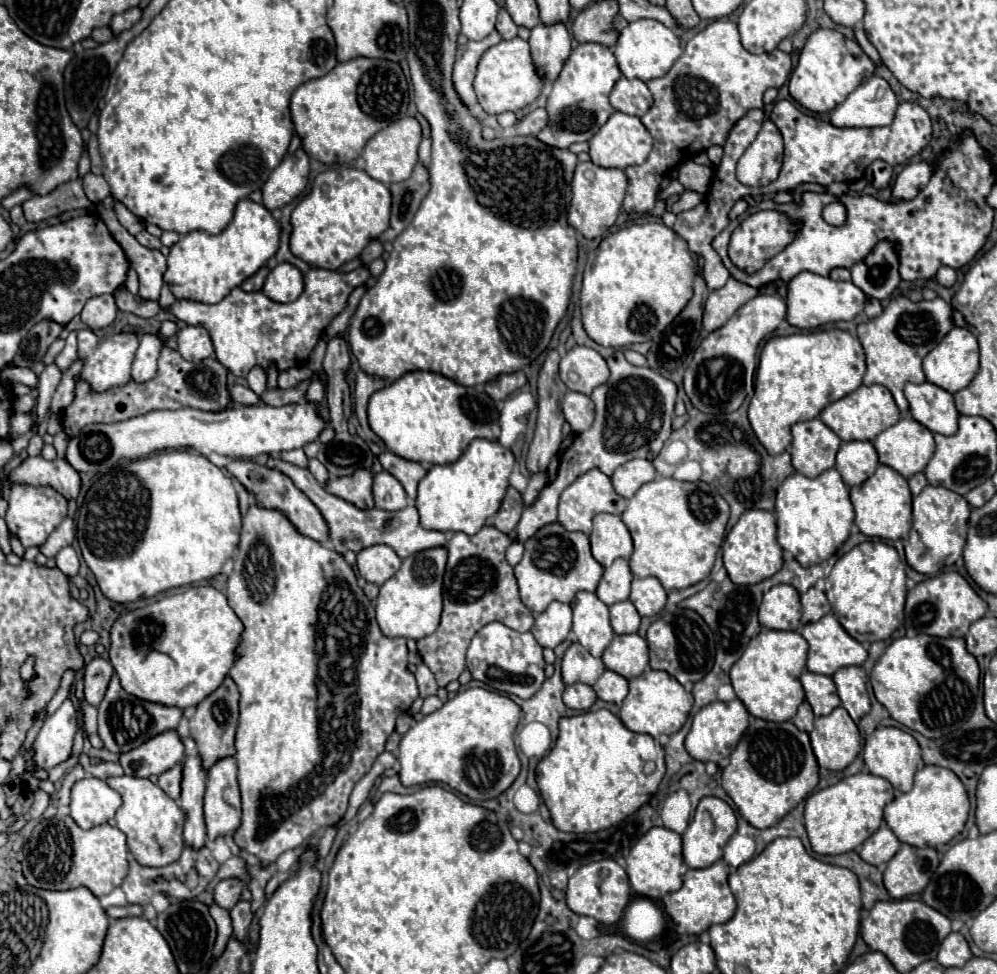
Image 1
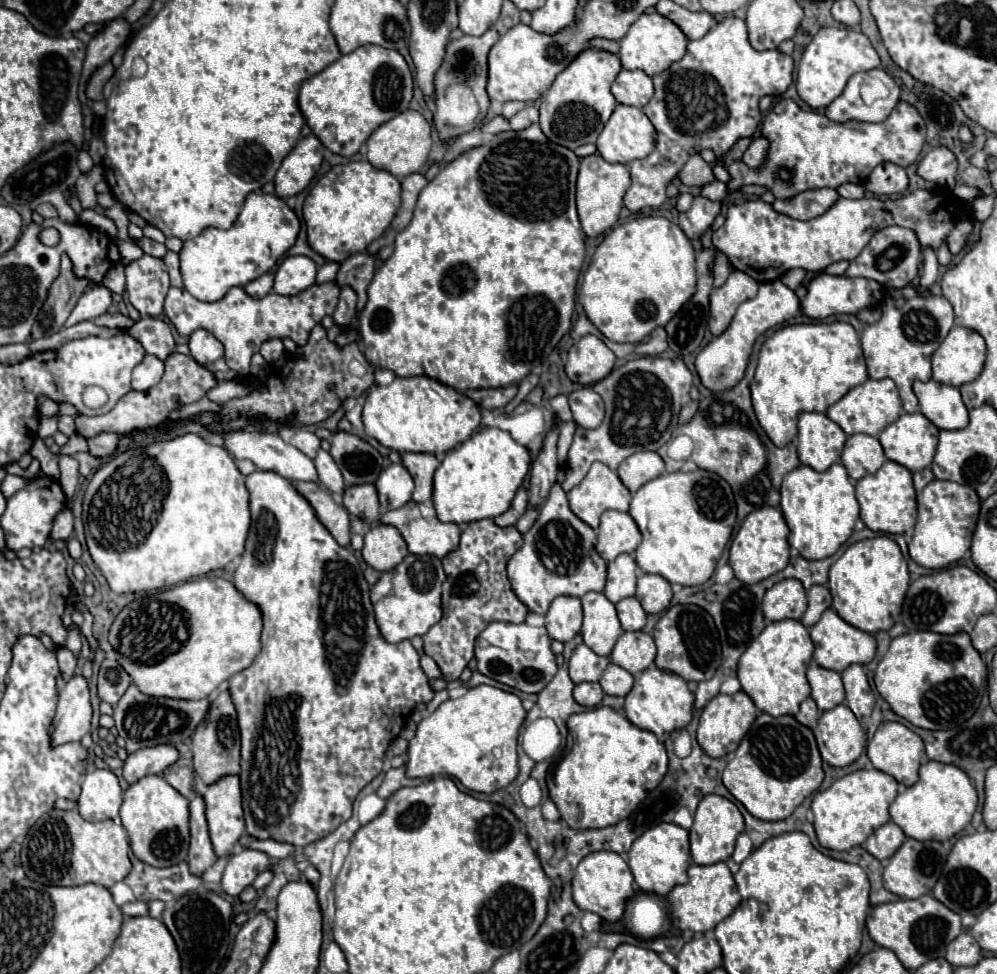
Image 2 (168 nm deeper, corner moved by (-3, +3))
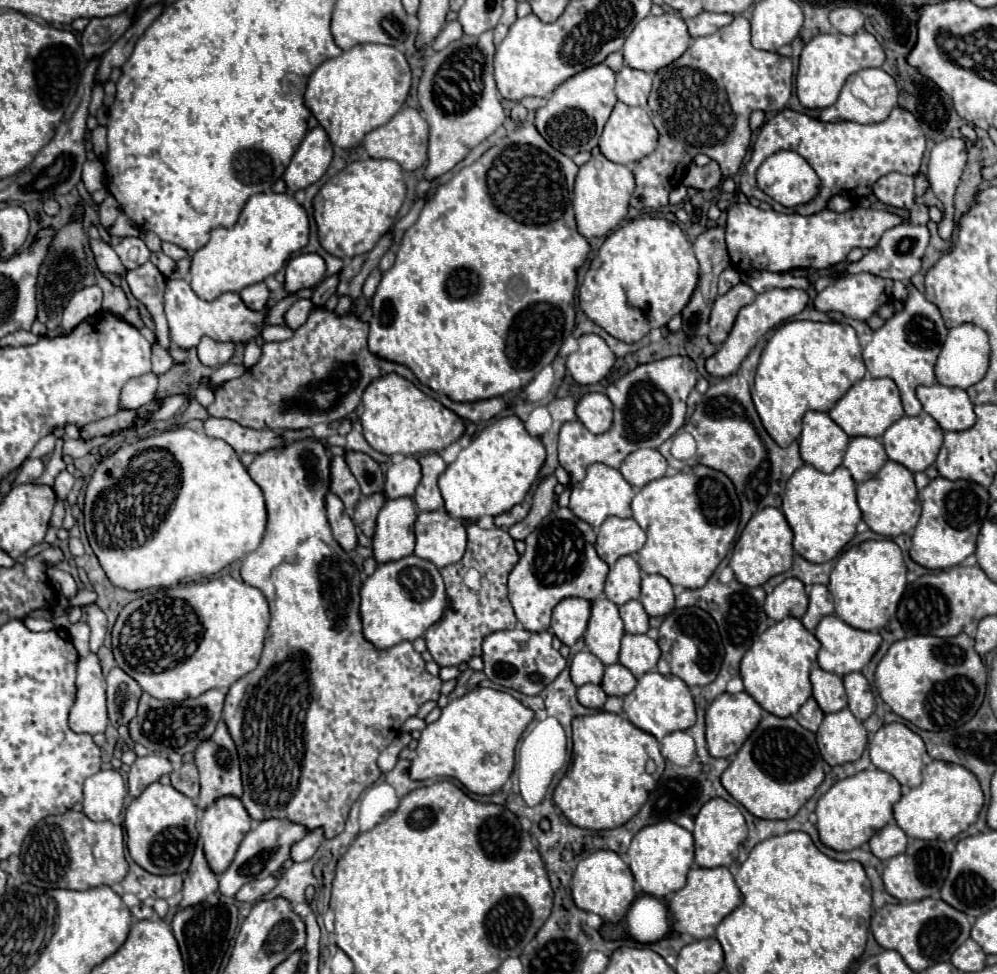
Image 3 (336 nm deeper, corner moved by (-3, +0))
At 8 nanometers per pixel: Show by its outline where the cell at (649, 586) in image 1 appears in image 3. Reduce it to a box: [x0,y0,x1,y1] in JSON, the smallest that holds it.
[639,575,675,617]

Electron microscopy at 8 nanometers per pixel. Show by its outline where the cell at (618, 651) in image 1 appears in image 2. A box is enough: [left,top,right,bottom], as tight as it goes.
[611,632,657,674]

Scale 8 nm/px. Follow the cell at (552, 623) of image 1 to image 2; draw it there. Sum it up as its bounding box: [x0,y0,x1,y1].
[545,596,583,642]

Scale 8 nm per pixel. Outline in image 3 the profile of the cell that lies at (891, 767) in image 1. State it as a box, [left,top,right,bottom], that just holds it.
[869,725,925,787]

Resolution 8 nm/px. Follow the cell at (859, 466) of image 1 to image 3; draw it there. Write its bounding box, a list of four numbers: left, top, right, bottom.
[843,437,887,481]

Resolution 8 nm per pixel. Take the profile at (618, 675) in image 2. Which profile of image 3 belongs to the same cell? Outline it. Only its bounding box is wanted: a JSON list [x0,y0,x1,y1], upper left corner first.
[601,663,637,697]

